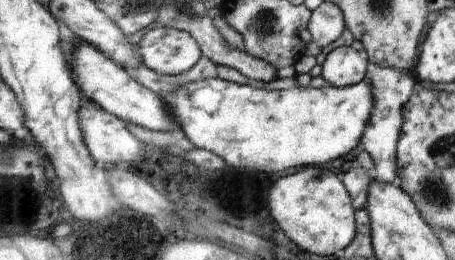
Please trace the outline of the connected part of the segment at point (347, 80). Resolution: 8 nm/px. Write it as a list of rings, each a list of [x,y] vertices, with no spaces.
[[[352,46],[339,47],[332,50],[327,56],[326,61],[322,65],[322,78],[326,83],[332,86],[351,86],[356,85],[358,82],[363,81],[367,76],[368,66],[372,64],[367,58],[364,50],[356,50]]]

